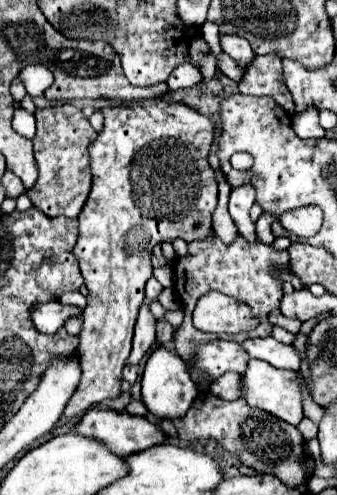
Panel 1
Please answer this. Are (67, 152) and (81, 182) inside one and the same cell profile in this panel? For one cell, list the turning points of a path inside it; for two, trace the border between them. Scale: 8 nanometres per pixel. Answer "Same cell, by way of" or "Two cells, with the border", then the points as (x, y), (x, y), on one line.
Same cell, by way of (69, 167)

